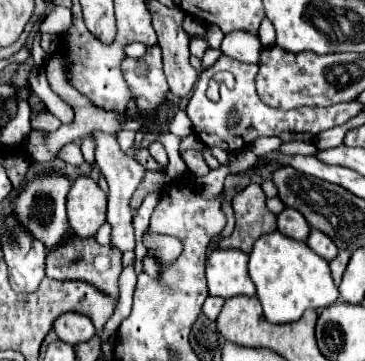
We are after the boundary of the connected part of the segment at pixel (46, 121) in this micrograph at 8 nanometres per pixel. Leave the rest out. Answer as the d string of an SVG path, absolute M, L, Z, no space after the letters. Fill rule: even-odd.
M48 110L32 113L30 124L33 130L45 131L48 133L56 131L61 121Z

